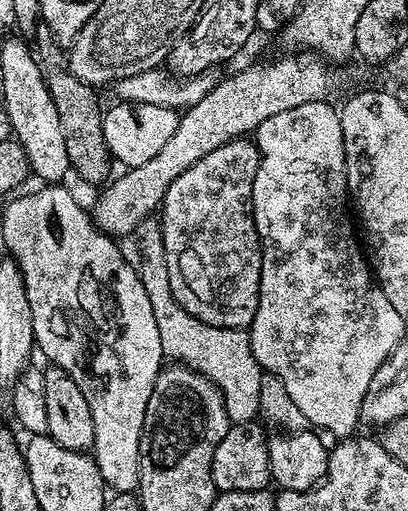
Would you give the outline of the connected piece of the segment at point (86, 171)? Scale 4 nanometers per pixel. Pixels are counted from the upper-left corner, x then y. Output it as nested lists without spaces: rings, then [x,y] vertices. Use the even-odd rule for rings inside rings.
[[[47,25],[37,28],[34,54],[44,70],[44,80],[50,89],[50,97],[54,97],[54,105],[58,105],[58,121],[62,121],[62,137],[66,137],[66,153],[70,153],[71,170],[75,174],[77,171],[88,183],[103,184],[109,178],[108,166],[113,166],[114,163],[104,140],[104,111],[96,100],[97,92],[68,70],[65,48],[60,47],[63,47],[61,40],[56,38],[56,34]]]

